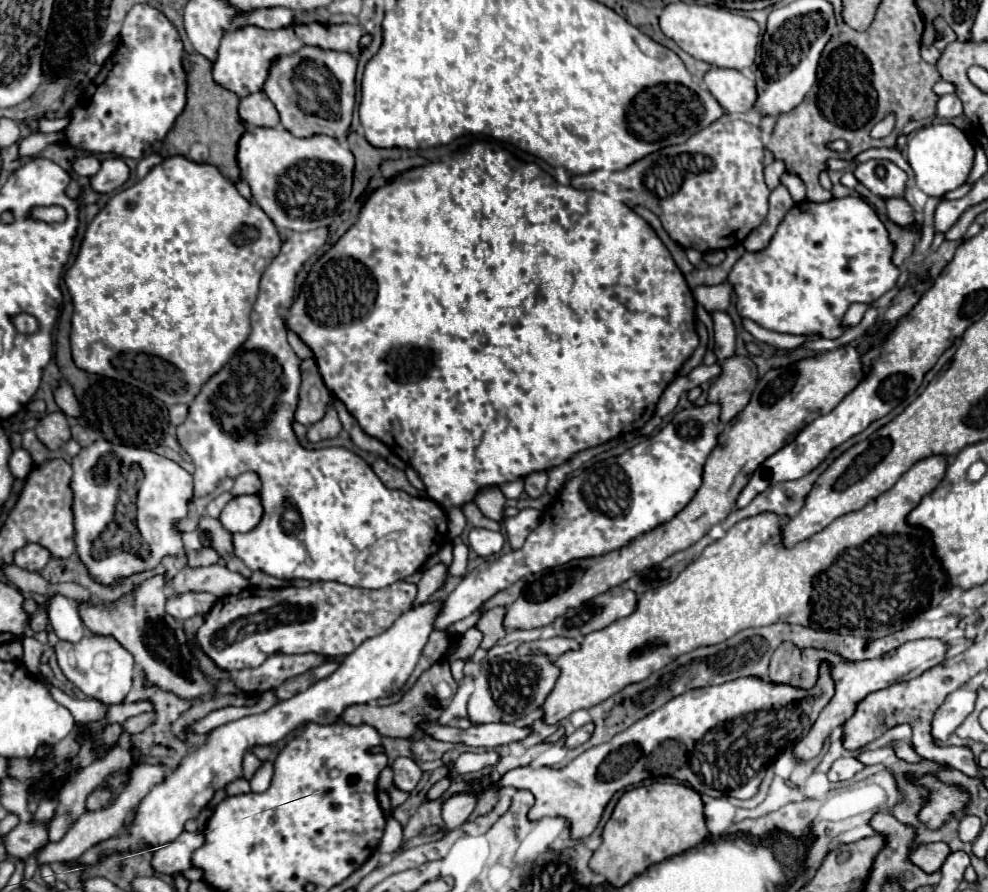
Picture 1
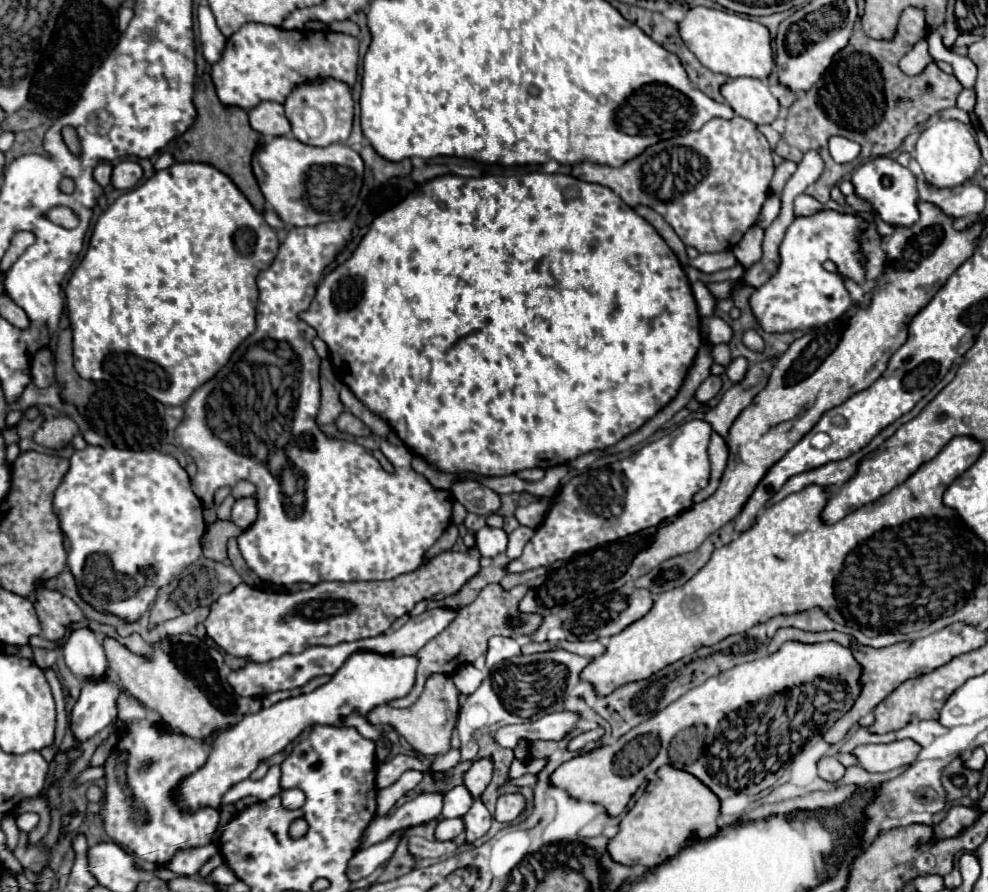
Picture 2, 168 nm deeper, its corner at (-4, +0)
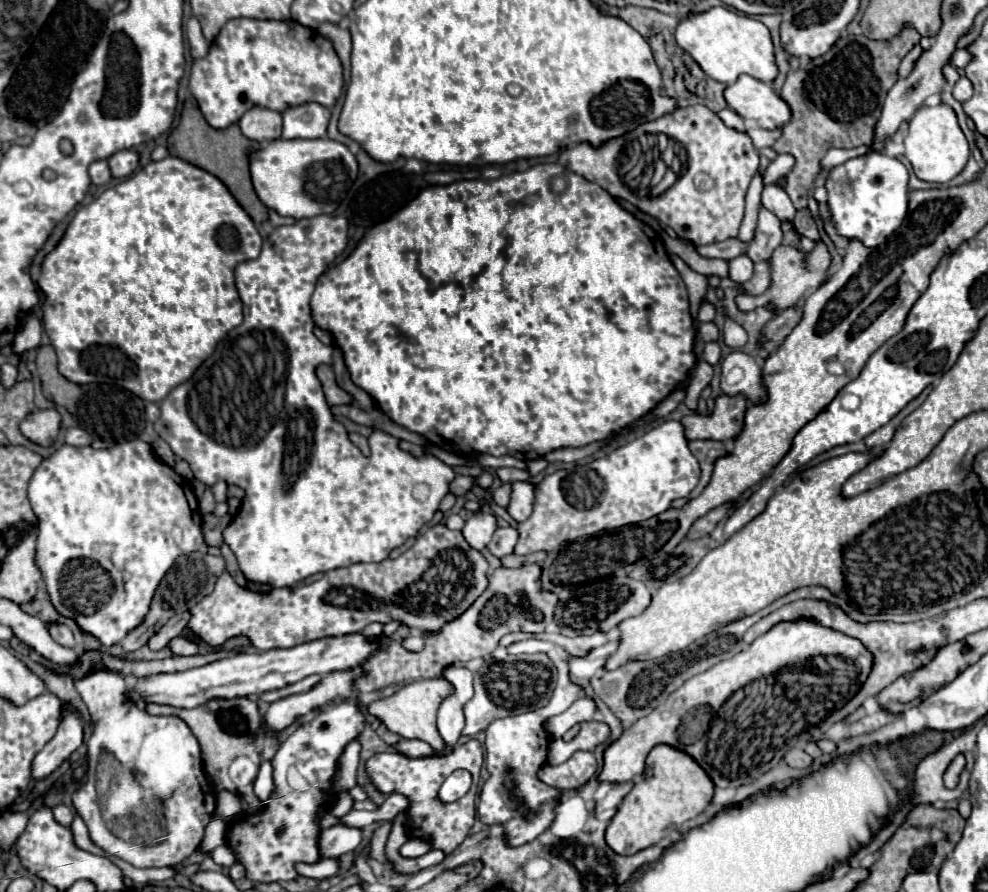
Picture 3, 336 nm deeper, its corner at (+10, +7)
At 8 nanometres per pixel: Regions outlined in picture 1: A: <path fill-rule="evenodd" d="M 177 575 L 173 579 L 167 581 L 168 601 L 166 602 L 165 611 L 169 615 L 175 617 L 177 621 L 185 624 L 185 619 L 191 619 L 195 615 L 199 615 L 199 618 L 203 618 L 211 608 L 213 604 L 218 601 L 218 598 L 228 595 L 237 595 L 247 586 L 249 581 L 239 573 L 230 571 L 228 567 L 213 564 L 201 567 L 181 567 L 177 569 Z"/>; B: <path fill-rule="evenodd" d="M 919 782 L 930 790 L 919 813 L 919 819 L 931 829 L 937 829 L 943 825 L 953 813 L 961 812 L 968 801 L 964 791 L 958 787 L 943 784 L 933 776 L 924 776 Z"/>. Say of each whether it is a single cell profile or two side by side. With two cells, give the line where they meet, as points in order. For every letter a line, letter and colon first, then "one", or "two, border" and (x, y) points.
A: two, border (169, 597), (190, 591), (205, 591), (217, 598)
B: one

